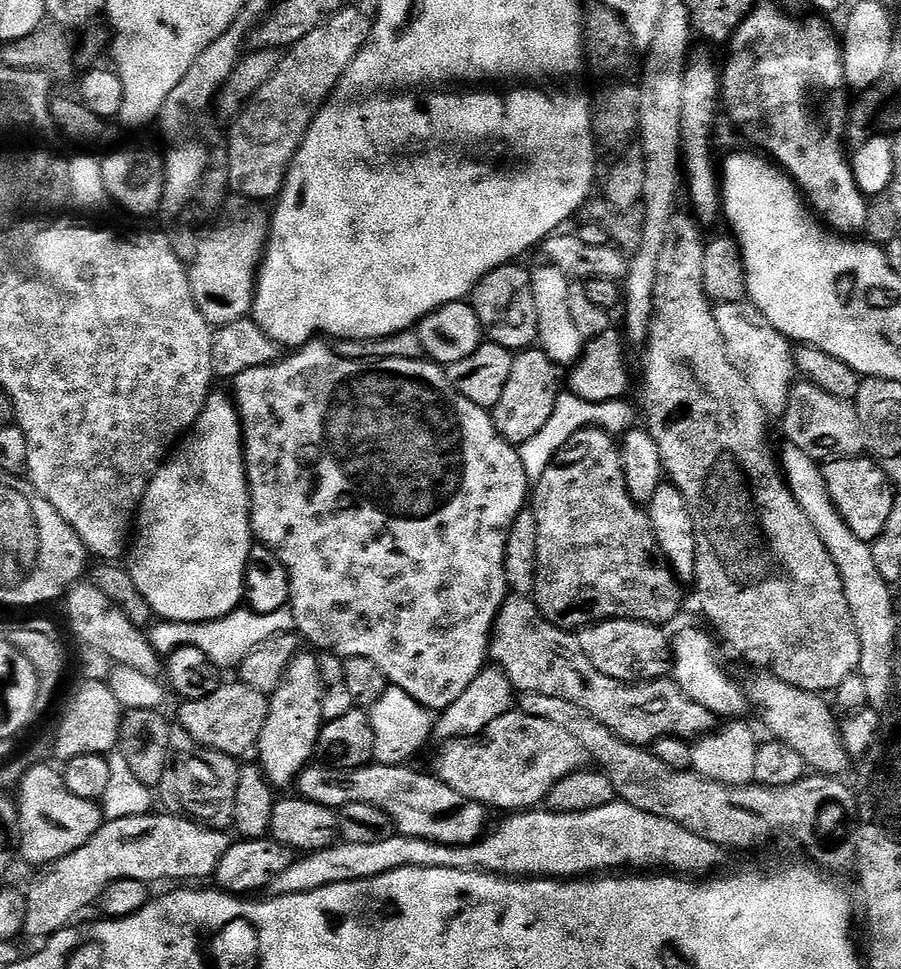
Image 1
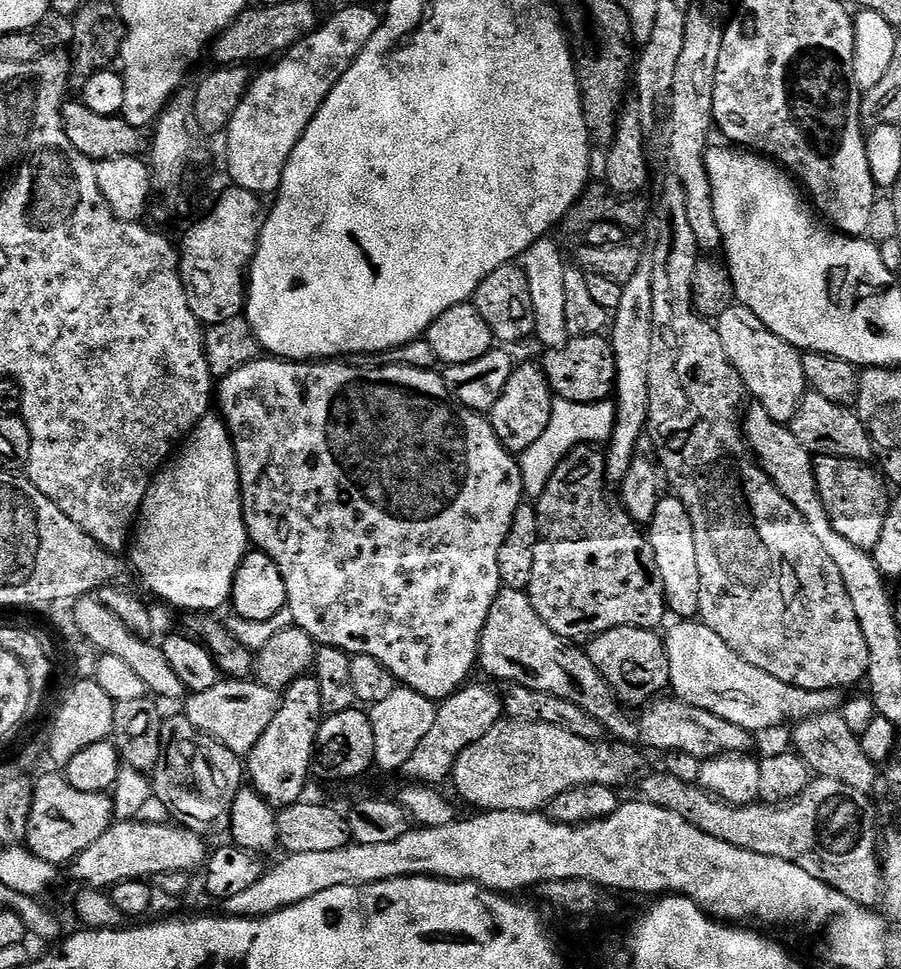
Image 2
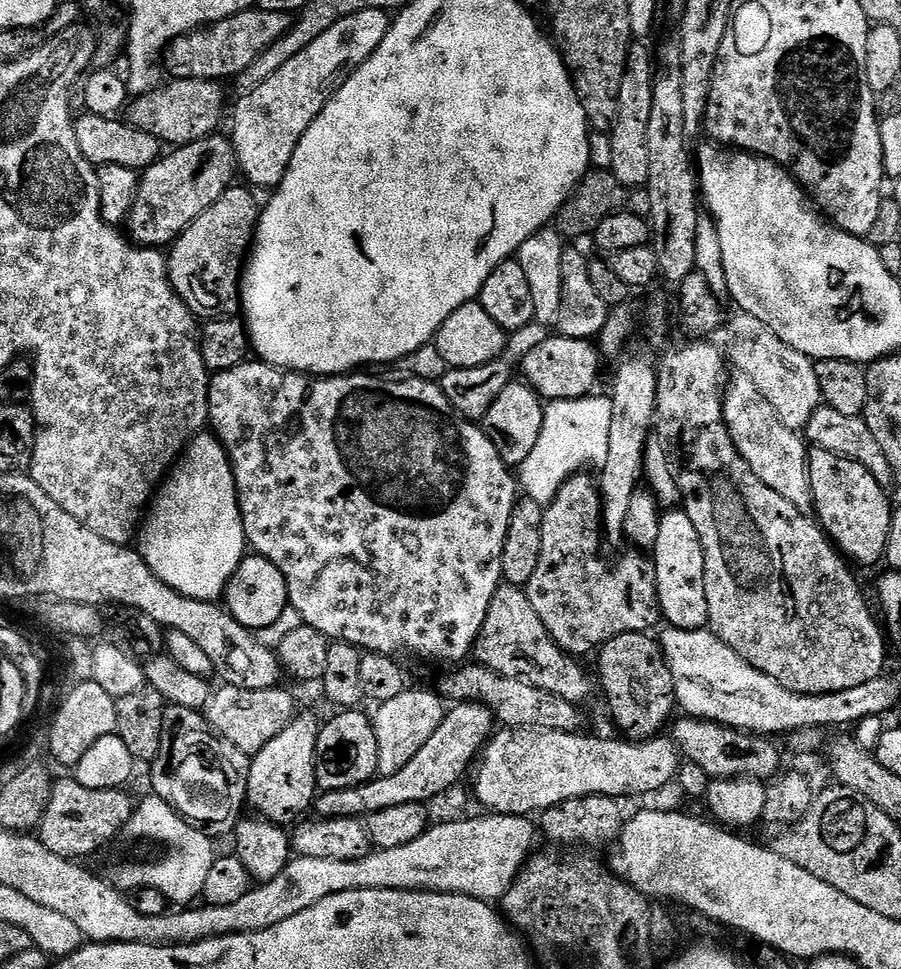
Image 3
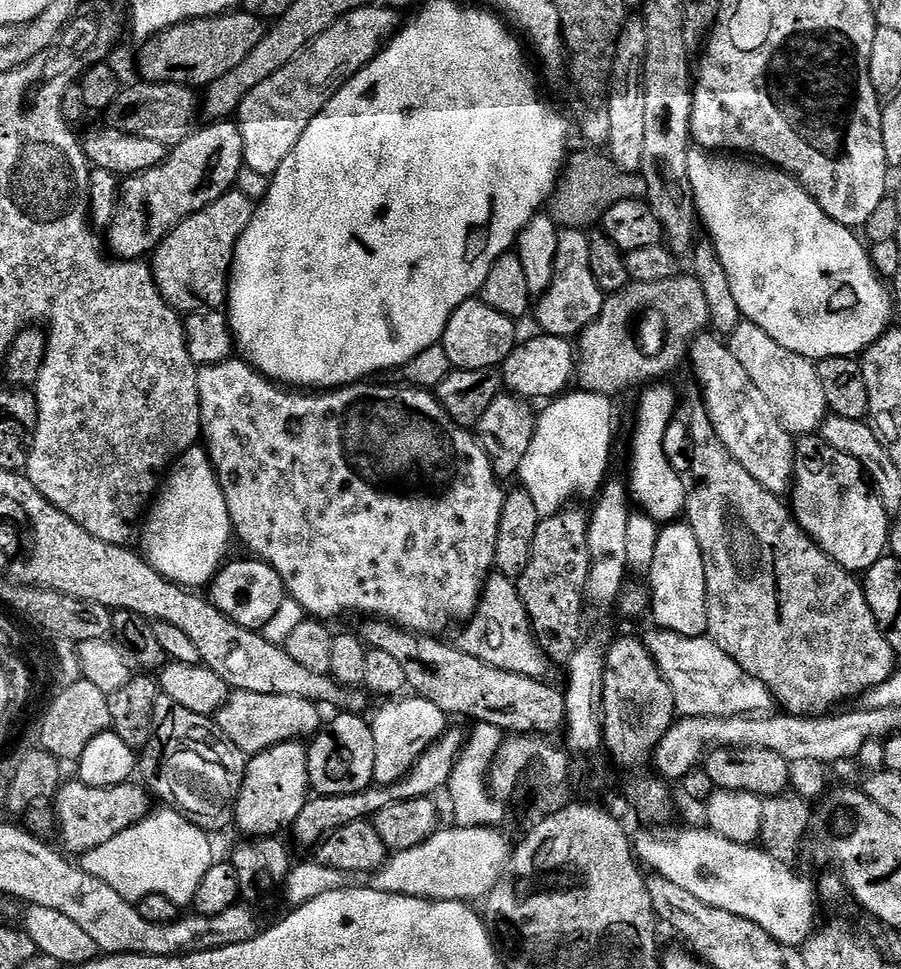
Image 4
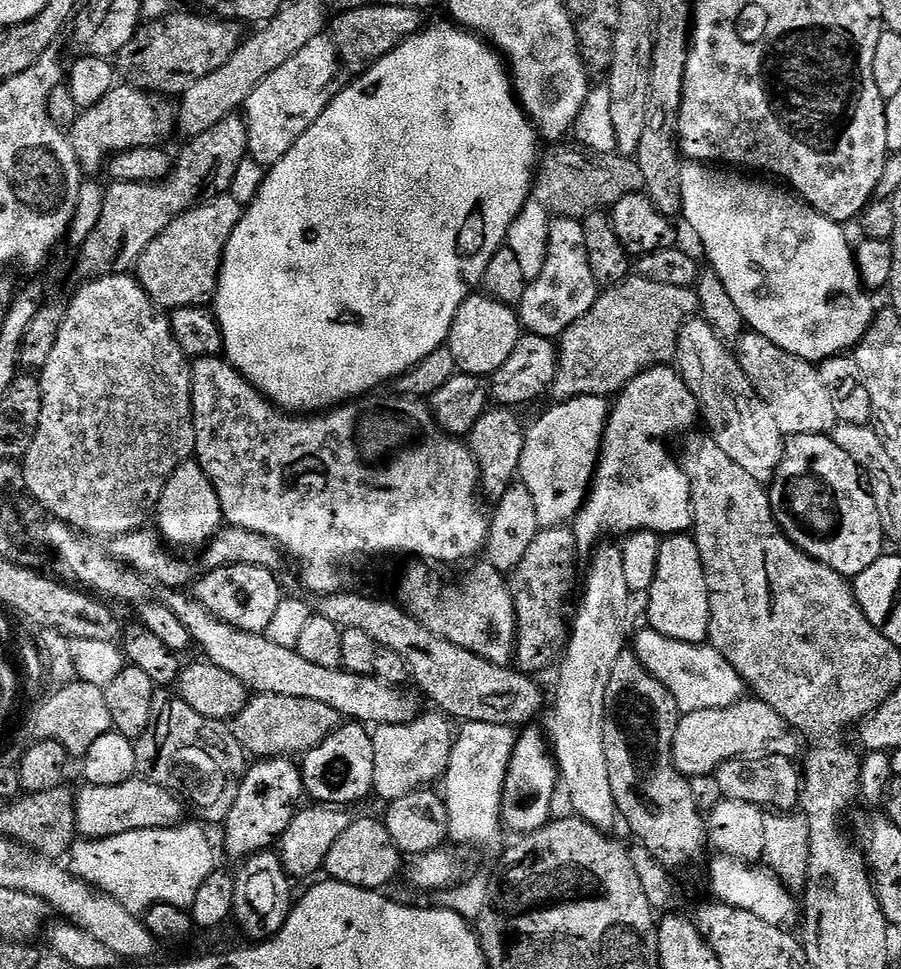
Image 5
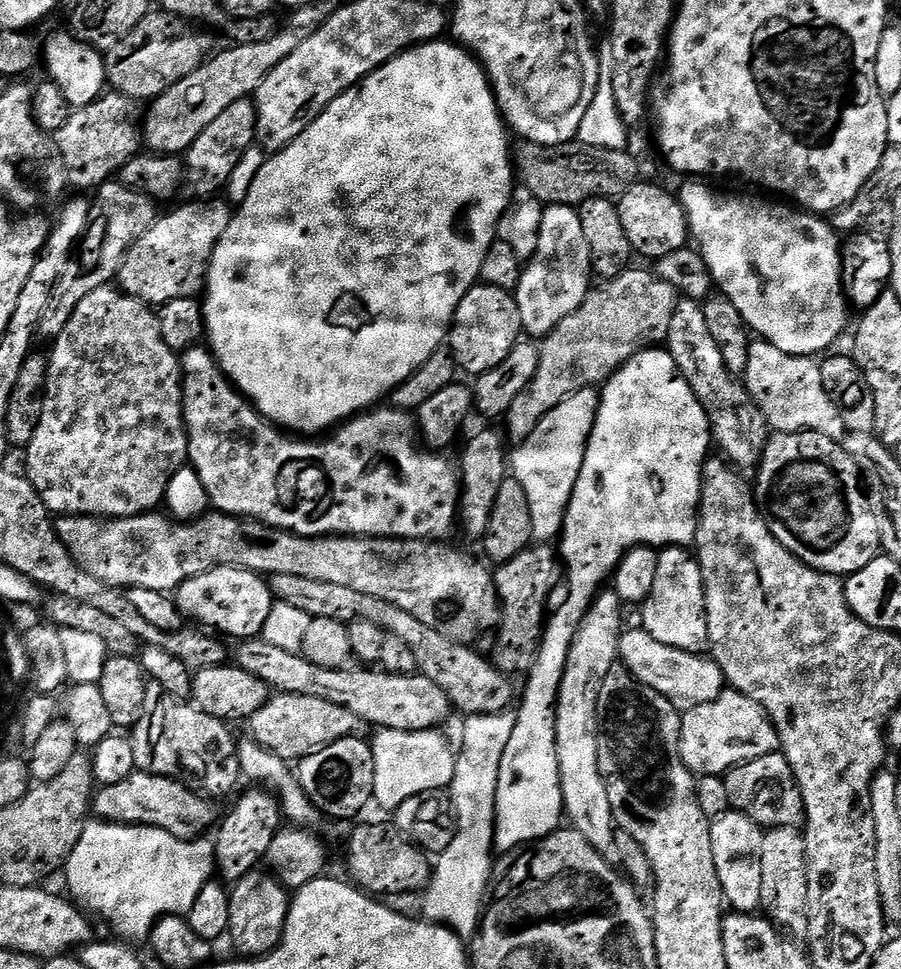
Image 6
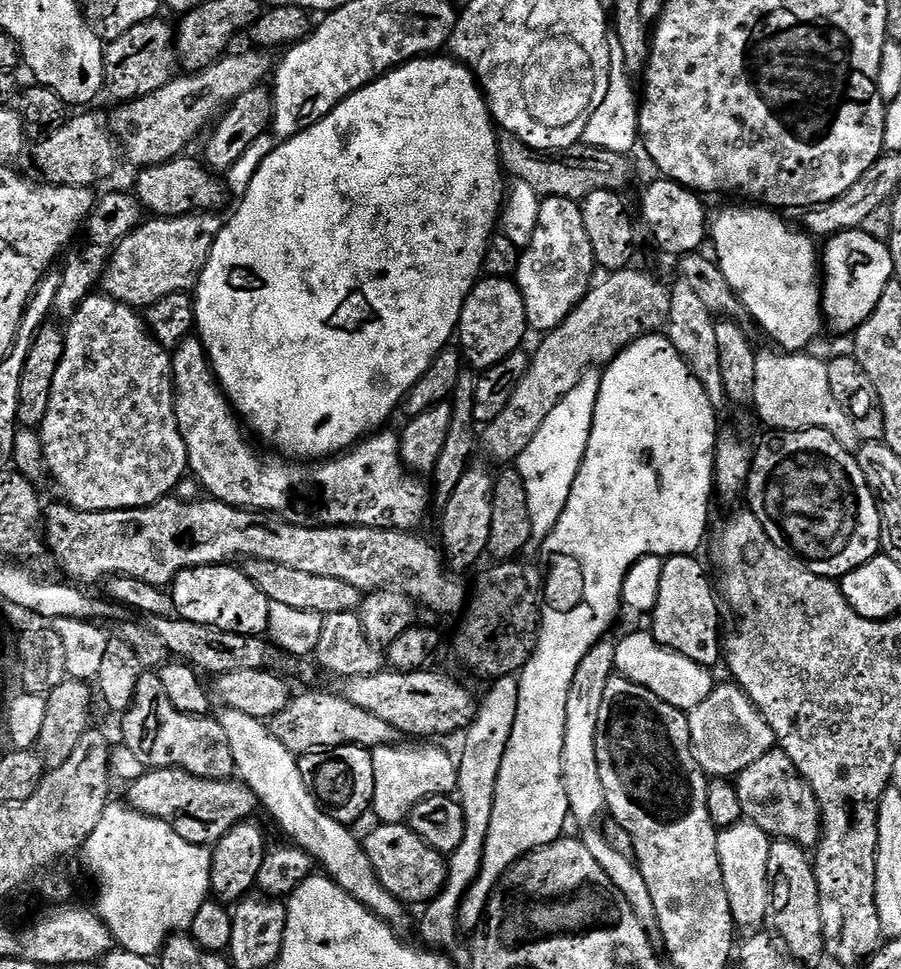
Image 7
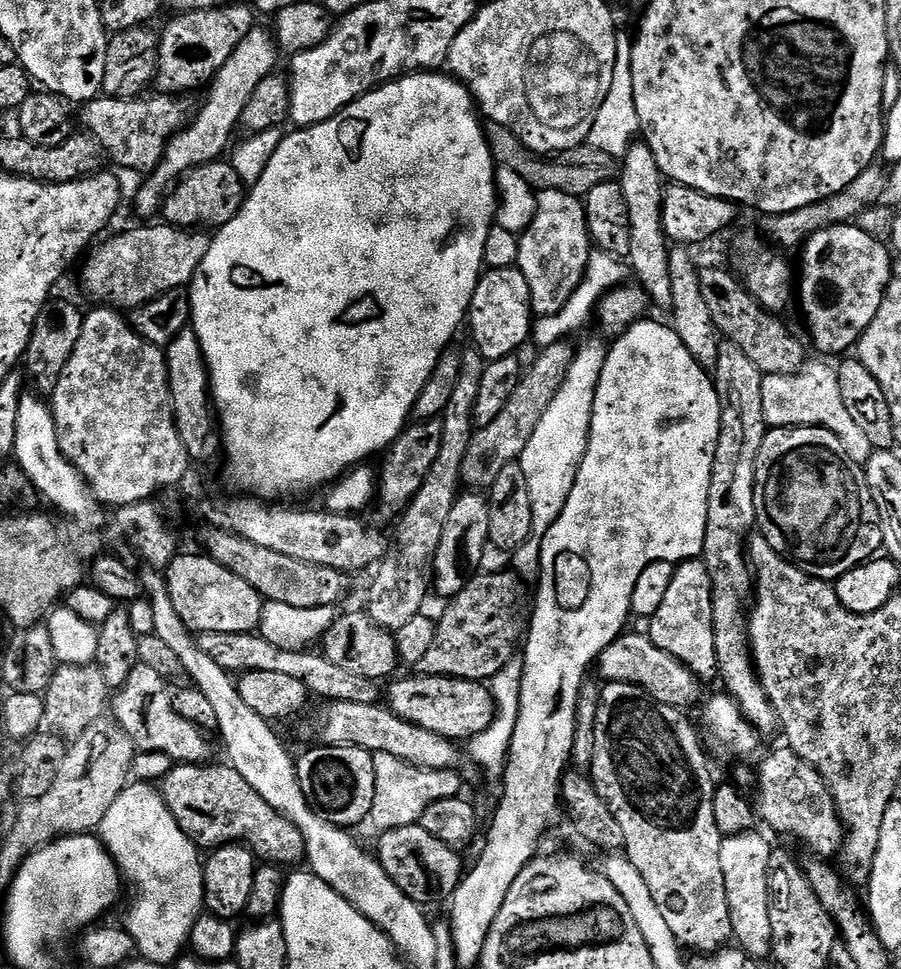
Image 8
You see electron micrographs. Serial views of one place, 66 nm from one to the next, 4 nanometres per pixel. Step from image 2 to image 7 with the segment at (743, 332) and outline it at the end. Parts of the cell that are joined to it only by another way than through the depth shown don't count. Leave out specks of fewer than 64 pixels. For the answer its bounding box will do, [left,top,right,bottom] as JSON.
[752,354,862,450]

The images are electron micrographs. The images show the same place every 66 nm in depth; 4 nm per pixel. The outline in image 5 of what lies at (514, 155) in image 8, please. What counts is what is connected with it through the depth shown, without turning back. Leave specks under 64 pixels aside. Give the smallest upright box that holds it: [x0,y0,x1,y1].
[531,146,644,221]

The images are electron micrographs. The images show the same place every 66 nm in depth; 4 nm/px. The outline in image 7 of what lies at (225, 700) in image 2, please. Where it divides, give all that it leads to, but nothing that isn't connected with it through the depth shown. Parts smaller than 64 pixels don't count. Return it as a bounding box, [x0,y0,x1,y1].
[270,690,398,758]

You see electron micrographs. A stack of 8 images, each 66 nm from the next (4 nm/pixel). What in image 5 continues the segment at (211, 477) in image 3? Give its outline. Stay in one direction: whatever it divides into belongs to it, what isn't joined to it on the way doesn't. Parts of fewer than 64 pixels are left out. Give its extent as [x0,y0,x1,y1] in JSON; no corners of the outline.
[154,459,224,549]

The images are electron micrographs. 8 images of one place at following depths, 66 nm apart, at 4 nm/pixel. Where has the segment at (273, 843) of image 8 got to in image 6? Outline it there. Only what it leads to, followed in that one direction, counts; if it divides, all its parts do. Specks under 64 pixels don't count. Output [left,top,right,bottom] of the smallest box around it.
[92,770,217,842]

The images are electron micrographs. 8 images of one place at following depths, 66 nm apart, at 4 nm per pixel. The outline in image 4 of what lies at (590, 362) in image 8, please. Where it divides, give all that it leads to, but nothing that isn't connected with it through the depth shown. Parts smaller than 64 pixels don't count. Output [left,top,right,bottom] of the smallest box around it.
[518,390,613,518]

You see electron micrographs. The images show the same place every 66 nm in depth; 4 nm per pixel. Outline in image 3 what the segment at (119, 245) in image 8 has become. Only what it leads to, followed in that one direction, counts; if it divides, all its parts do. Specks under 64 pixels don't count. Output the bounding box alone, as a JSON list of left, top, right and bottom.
[166,186,261,318]

